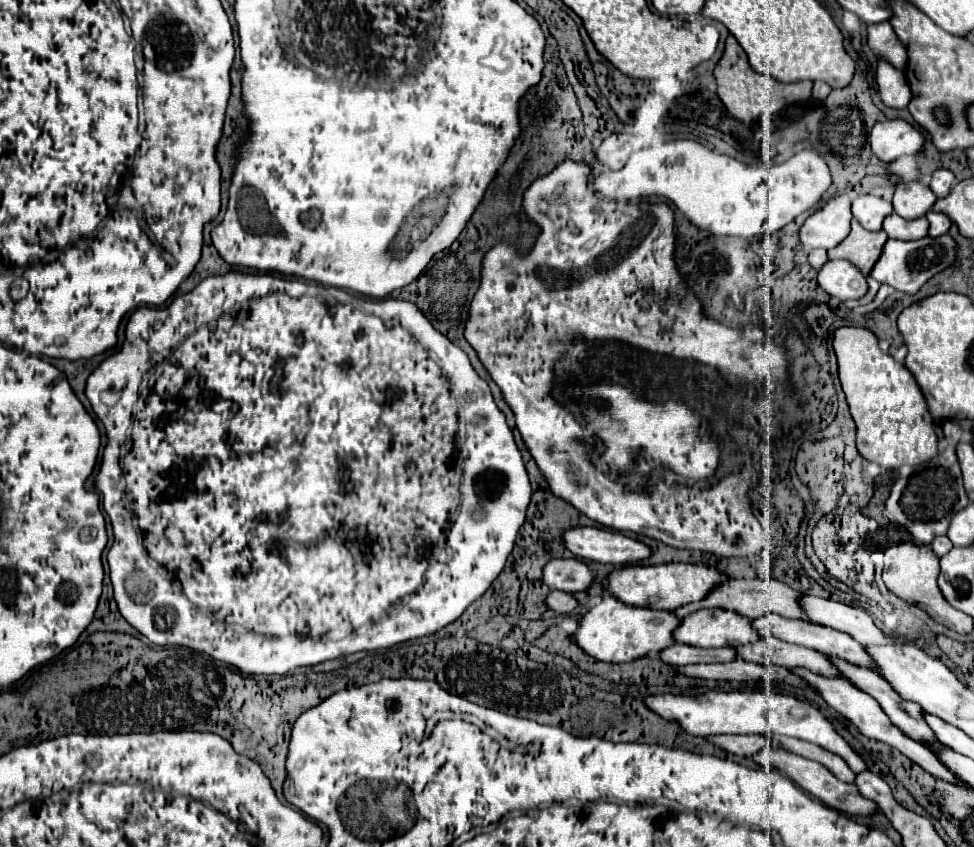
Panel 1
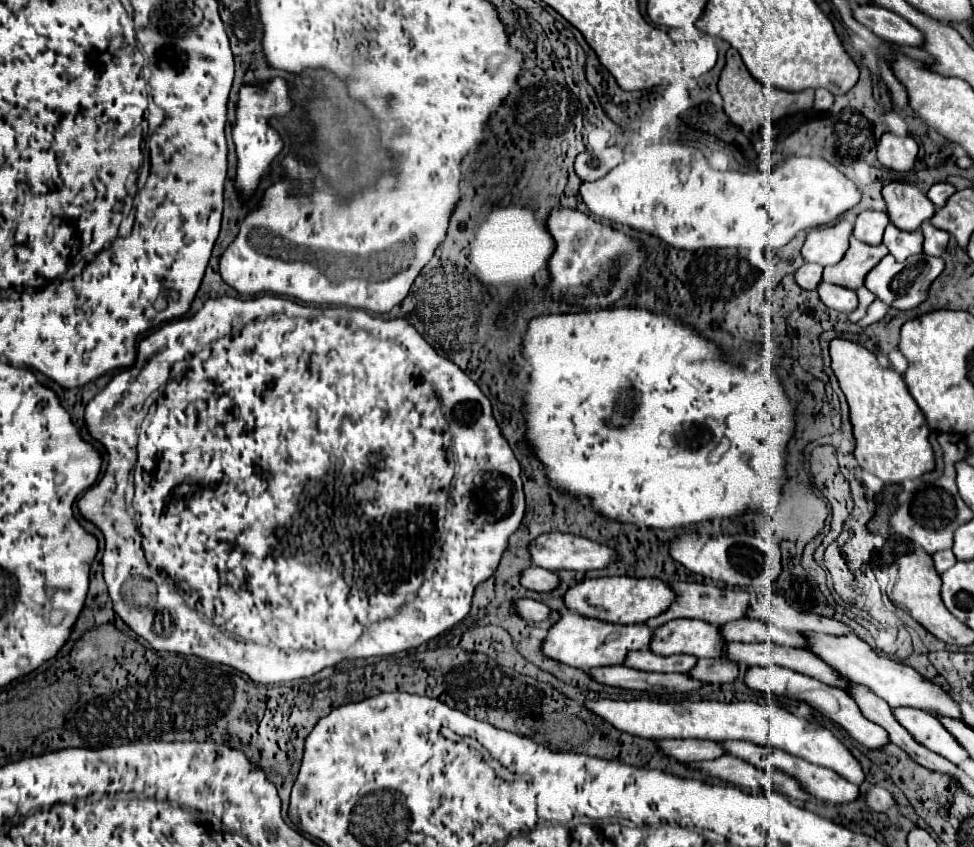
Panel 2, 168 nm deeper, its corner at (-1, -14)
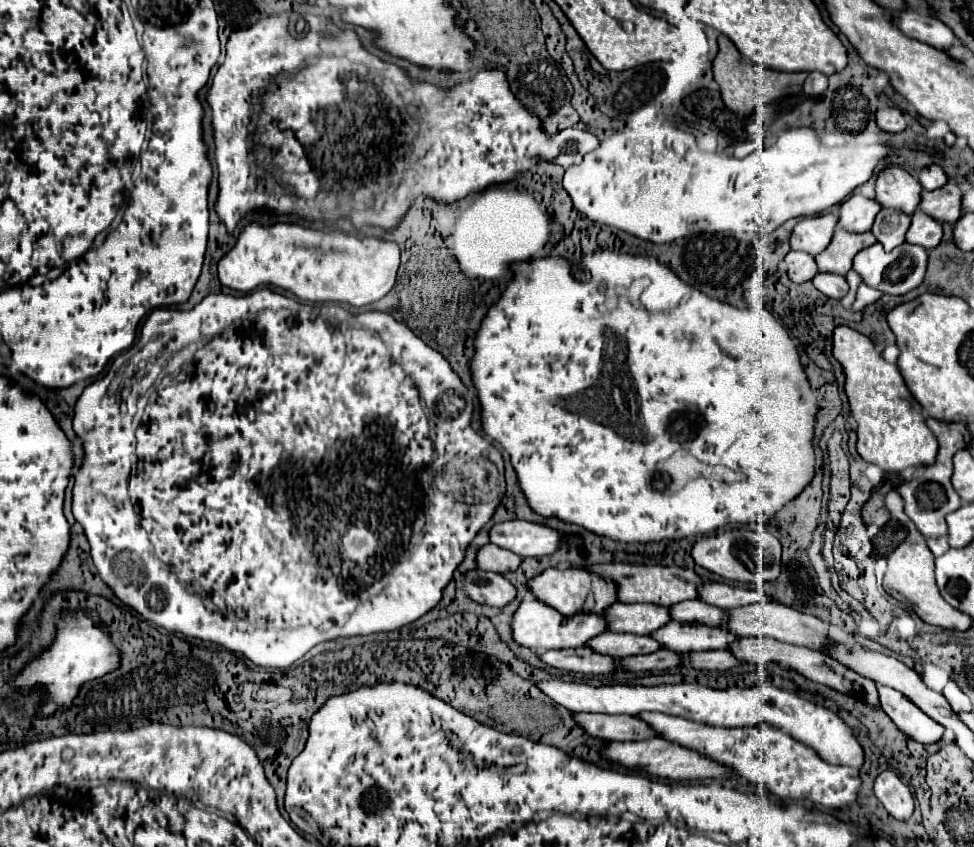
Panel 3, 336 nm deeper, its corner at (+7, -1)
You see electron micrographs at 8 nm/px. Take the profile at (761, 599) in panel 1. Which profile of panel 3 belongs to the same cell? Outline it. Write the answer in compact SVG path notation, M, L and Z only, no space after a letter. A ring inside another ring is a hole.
M600 564L600 566L590 566L590 570L600 572L606 578L612 578L612 582L618 584L618 600L624 604L660 604L660 606L672 606L684 600L696 600L700 598L698 588L704 584L702 578L694 570L686 568L666 568L666 566L648 566L648 564Z

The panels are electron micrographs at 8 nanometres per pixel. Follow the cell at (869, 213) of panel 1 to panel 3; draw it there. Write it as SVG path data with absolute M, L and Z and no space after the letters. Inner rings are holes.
M852 194L840 206L840 226L848 232L868 232L878 210L880 204L876 200L864 198L862 194Z

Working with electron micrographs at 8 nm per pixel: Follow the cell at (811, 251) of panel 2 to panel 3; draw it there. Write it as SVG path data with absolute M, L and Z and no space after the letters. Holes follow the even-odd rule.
M834 212L812 216L812 218L802 218L794 226L794 232L790 238L792 250L802 250L812 256L820 254L830 244L836 224L838 224L838 214Z

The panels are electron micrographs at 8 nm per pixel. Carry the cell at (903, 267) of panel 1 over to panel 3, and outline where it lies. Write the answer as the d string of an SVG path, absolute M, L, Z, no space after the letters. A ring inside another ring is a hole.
M876 242L874 246L860 250L860 254L854 258L852 268L862 276L862 280L868 286L872 286L880 292L886 292L886 294L900 296L900 294L906 294L922 284L924 272L926 272L926 260L928 260L928 252L922 246L914 246L914 244L904 242L898 248L894 248L892 252L884 252L884 248Z

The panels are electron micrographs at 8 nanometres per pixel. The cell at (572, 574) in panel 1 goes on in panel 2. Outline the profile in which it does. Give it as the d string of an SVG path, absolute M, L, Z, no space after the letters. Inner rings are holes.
M526 567L520 573L520 585L530 591L552 591L558 583L558 577L542 567Z

